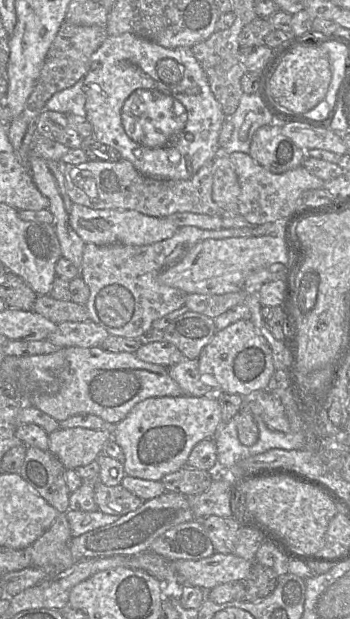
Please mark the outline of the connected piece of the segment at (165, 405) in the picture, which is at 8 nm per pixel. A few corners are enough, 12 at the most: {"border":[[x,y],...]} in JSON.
{"border":[[215,396],[150,397],[116,424],[127,476],[161,481],[212,438]]}

